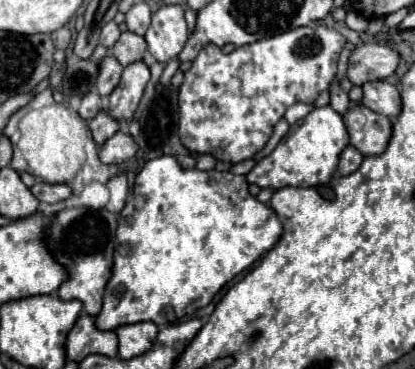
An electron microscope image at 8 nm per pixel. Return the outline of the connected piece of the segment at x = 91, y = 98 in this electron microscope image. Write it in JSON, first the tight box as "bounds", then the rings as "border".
{"bounds":[79,93,103,121],"border":[[[87,93],[87,95],[83,97],[83,101],[81,101],[79,115],[81,115],[85,121],[89,121],[89,119],[93,119],[101,109],[103,109],[103,99],[101,99],[97,93]]]}

